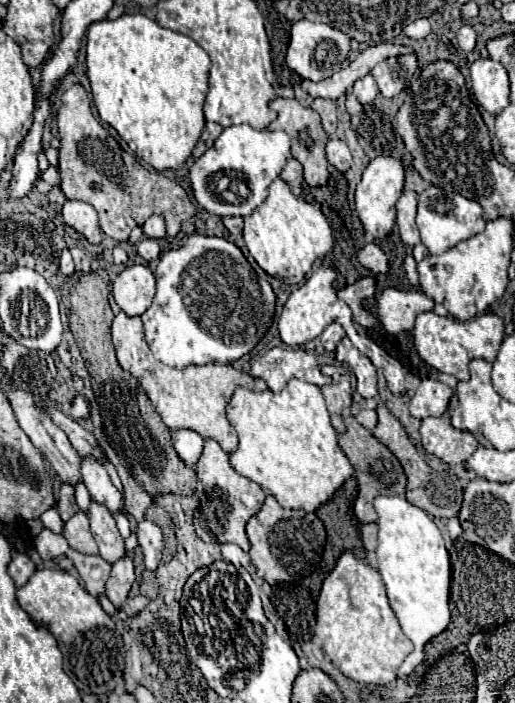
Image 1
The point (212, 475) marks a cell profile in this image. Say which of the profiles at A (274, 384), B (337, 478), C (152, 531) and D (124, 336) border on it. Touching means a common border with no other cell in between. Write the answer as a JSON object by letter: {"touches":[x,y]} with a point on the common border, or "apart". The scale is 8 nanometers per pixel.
{"A":"apart","B":{"touches":[245,476]},"C":"apart","D":{"touches":[219,444]}}

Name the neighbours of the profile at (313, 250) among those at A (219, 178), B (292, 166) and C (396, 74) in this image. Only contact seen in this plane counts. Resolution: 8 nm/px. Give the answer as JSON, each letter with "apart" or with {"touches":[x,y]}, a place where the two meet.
{"A":{"touches":[265,199]},"B":{"touches":[289,187]},"C":"apart"}

